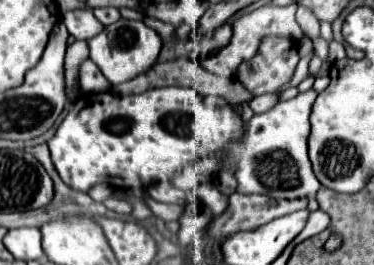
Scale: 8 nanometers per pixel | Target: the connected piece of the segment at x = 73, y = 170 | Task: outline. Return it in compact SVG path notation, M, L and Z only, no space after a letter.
M183 86L153 88L153 90L131 94L131 96L121 96L115 92L81 94L75 100L71 112L59 124L55 136L47 144L51 150L51 160L61 180L79 192L89 192L89 188L101 182L113 188L137 188L137 186L147 188L149 184L159 182L161 176L177 176L193 162L227 150L227 154L221 160L221 166L235 166L233 174L239 182L237 186L239 192L267 194L273 198L315 196L321 184L315 178L311 170L311 162L307 158L307 138L311 134L309 114L311 114L315 98L317 98L315 90L301 92L293 100L277 102L277 106L271 108L269 112L255 114L247 123L243 122L241 114L237 114L233 106L229 104L205 106L203 100L195 94L195 90L183 88Z

